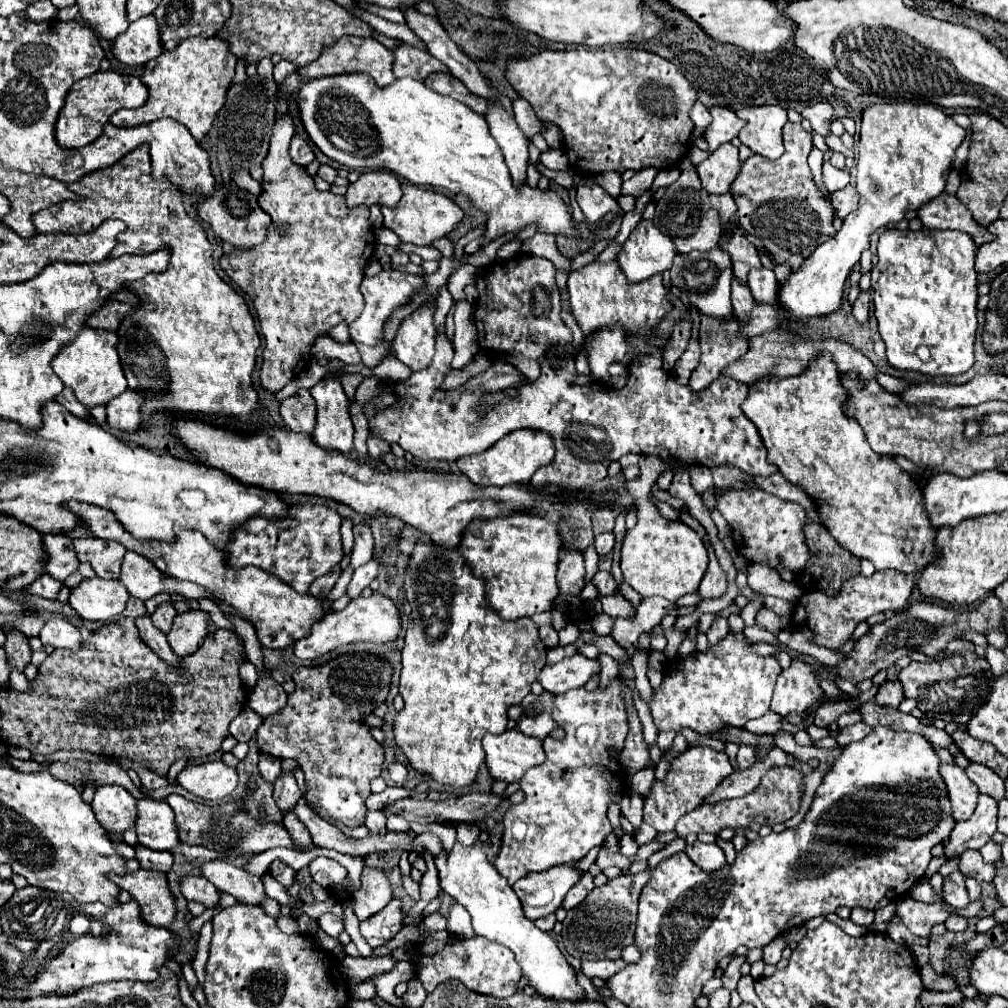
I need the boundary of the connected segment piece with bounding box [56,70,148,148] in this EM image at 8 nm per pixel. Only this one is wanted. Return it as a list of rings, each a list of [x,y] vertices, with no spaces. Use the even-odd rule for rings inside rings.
[[[98,70],[90,78],[82,78],[70,88],[66,96],[66,104],[60,110],[56,122],[56,140],[58,144],[62,144],[62,148],[82,148],[102,134],[104,124],[110,120],[110,116],[116,110],[138,108],[140,104],[146,102],[146,98],[148,98],[148,88],[140,82],[140,78],[118,74],[114,70],[106,70],[106,72]]]

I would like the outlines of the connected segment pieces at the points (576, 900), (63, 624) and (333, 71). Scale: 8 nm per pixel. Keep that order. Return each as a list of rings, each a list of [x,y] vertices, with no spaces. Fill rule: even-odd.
[[[586,872],[586,874],[582,876],[582,880],[570,888],[570,892],[566,894],[562,906],[564,906],[566,910],[576,908],[576,906],[578,906],[578,904],[580,904],[592,890],[594,890],[594,882],[592,882],[592,876]]]
[[[62,618],[48,620],[40,630],[40,640],[42,644],[50,644],[54,648],[68,648],[68,650],[78,650],[82,644],[78,628]]]
[[[342,36],[334,46],[326,48],[320,54],[318,60],[314,60],[312,64],[300,68],[300,74],[306,80],[314,80],[314,78],[324,78],[324,76],[340,76],[340,74],[364,72],[364,74],[370,74],[378,86],[384,88],[386,84],[392,84],[396,80],[394,74],[392,74],[392,62],[394,62],[392,50],[382,46],[378,40],[374,40],[374,38],[356,38],[356,36]]]

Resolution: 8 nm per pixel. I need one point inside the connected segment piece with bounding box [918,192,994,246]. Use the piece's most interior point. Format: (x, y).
(945, 212)

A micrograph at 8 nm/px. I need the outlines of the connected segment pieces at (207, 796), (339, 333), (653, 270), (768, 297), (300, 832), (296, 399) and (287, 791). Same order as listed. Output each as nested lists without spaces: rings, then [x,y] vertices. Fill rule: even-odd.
[[[216,760],[198,766],[188,764],[176,780],[202,800],[222,800],[228,798],[238,786],[238,772],[222,760]]]
[[[342,322],[338,326],[334,326],[330,332],[330,338],[334,338],[336,342],[348,342],[350,336],[348,336],[348,322]]]
[[[640,220],[630,232],[628,240],[622,244],[616,262],[624,272],[626,280],[640,282],[668,270],[674,256],[676,250],[672,240],[664,236],[652,224],[652,220]]]
[[[758,268],[748,274],[748,288],[758,302],[778,304],[778,280],[772,270]]]
[[[286,812],[286,814],[284,814],[284,826],[286,826],[286,830],[290,832],[290,838],[292,838],[292,842],[294,842],[294,850],[304,852],[304,850],[310,850],[310,848],[312,848],[310,832],[306,830],[306,826],[304,826],[292,812]]]
[[[298,390],[280,404],[284,424],[304,436],[312,436],[316,424],[316,404],[308,390]]]
[[[282,774],[274,784],[274,800],[282,812],[296,806],[296,802],[302,798],[302,790],[298,788],[292,774]]]

